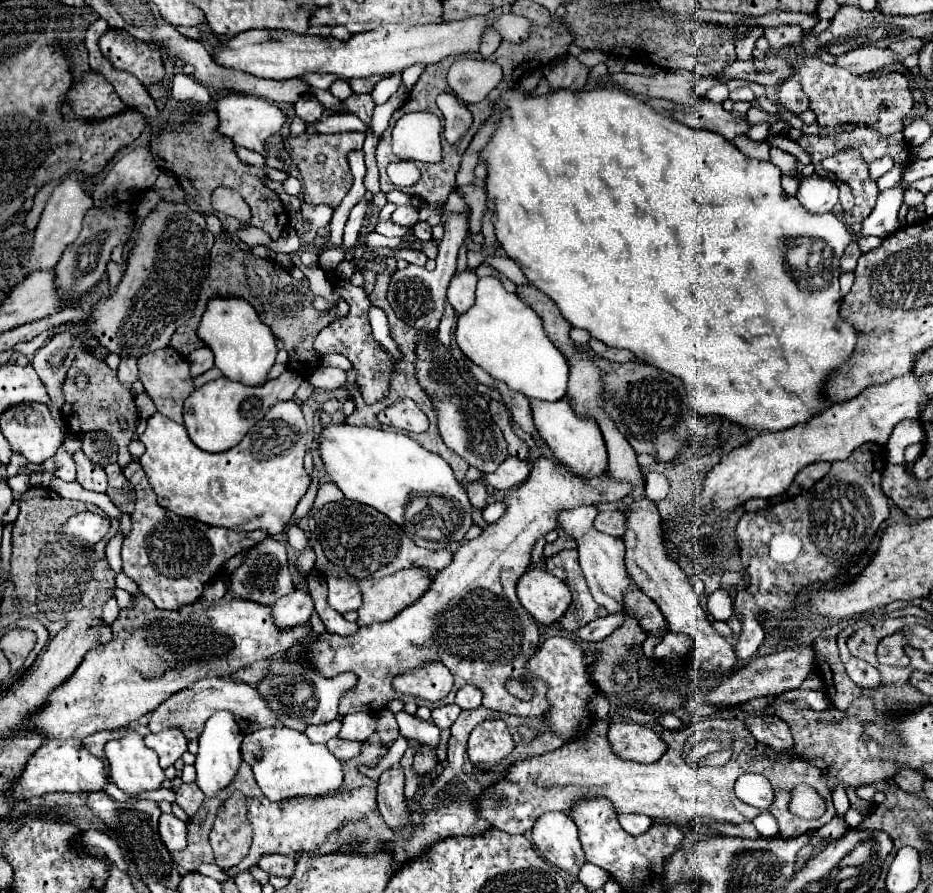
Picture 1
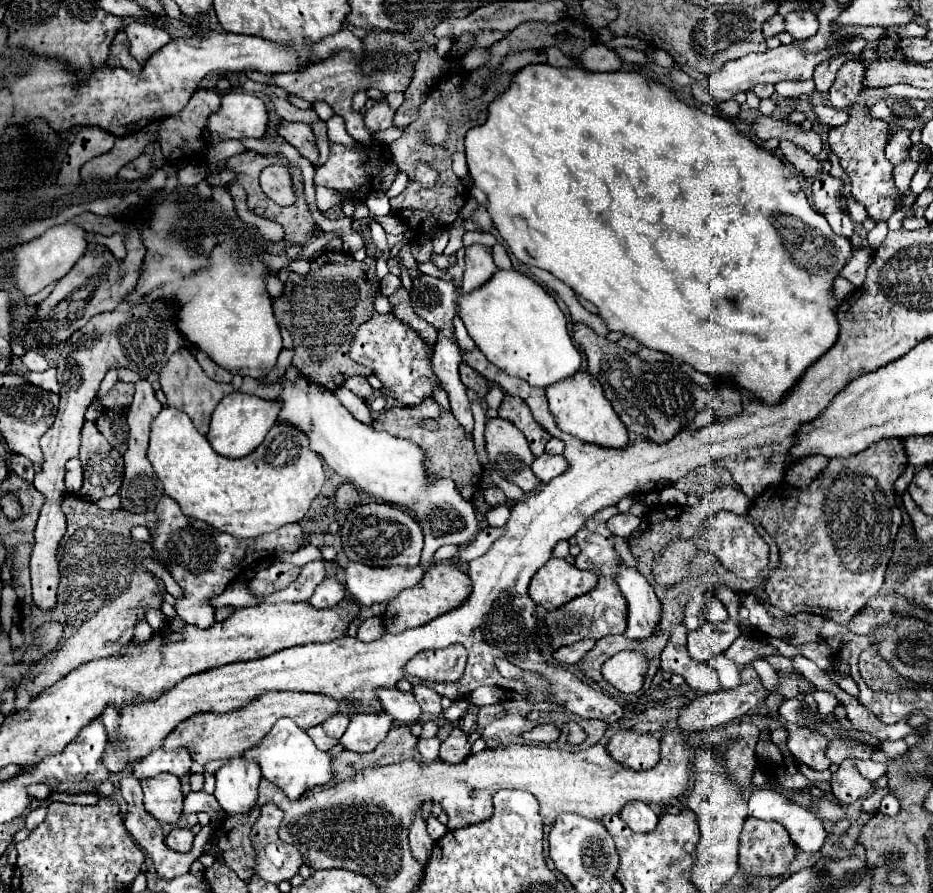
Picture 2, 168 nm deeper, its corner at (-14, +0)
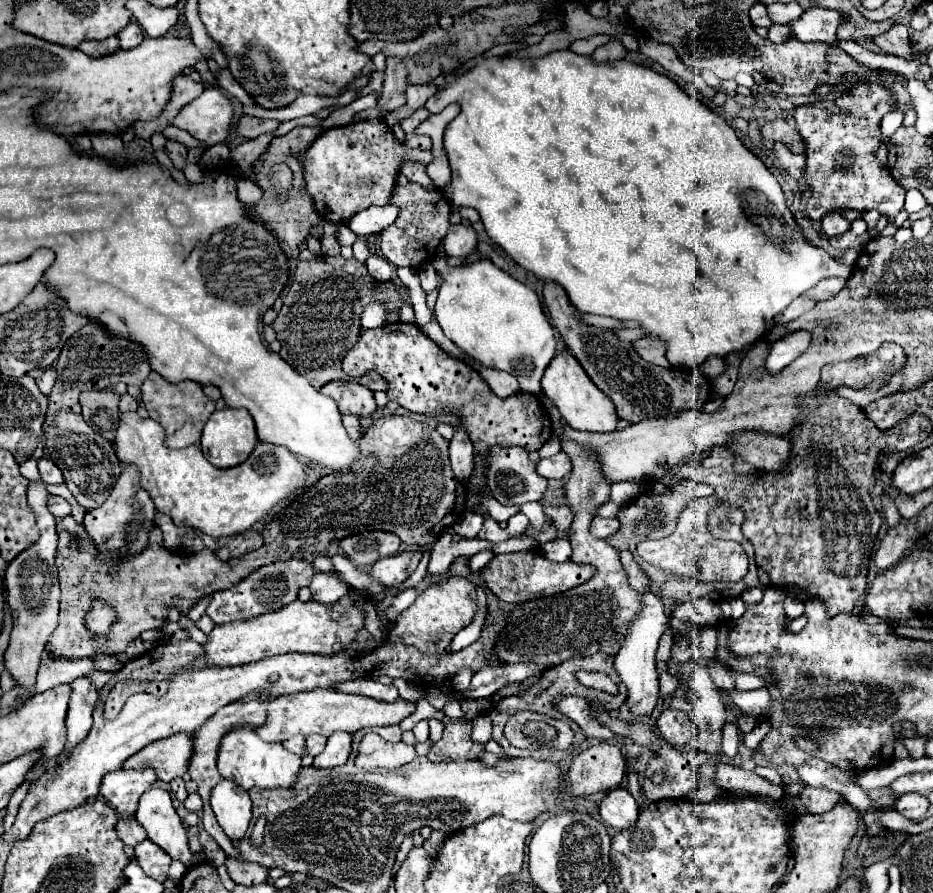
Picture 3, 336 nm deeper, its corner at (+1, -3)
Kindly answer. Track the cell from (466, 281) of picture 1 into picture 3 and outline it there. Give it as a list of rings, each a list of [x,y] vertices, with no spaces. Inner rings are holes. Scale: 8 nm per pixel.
[[[450,225],[444,237],[444,251],[452,257],[456,255],[470,255],[478,243],[476,231],[470,225]]]

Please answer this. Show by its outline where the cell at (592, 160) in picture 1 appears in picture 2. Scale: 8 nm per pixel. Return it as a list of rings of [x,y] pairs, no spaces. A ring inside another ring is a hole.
[[[529,64],[515,74],[507,92],[489,104],[487,122],[467,132],[465,154],[473,178],[471,194],[489,210],[495,228],[515,258],[551,272],[573,292],[593,302],[609,332],[631,336],[645,348],[683,360],[713,378],[729,378],[737,388],[747,390],[751,398],[769,406],[779,404],[795,388],[807,368],[829,352],[839,338],[833,280],[851,256],[851,240],[831,230],[825,216],[811,208],[803,190],[799,198],[799,182],[789,166],[741,136],[731,122],[679,102],[667,86],[655,84],[637,72],[591,74],[581,68]]]

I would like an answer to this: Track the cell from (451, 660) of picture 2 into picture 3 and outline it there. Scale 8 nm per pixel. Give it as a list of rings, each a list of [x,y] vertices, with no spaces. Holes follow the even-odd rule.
[[[448,577],[446,581],[428,587],[388,629],[388,641],[414,645],[421,652],[444,654],[460,629],[468,627],[478,613],[476,585],[466,577]]]

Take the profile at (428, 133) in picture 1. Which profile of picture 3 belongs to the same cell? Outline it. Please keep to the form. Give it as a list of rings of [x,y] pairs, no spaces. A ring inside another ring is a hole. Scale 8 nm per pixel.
[[[366,119],[326,129],[314,143],[308,145],[300,163],[304,171],[304,189],[318,215],[330,223],[346,223],[356,213],[372,205],[390,203],[396,187],[396,175],[406,161],[428,165],[432,161],[432,153],[410,149],[400,143],[384,119]]]

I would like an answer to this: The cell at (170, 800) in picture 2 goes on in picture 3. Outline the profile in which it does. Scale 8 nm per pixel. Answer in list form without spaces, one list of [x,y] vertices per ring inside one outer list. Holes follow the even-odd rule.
[[[152,787],[140,797],[136,821],[146,829],[148,839],[166,851],[172,859],[190,865],[192,853],[188,849],[188,831],[178,817],[170,793]]]

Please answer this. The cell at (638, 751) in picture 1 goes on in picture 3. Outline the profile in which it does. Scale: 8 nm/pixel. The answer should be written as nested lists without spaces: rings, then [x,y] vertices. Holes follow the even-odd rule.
[[[596,743],[584,749],[572,759],[572,767],[566,773],[566,787],[570,795],[592,795],[608,789],[616,789],[626,773],[626,759],[618,747],[608,743]]]

